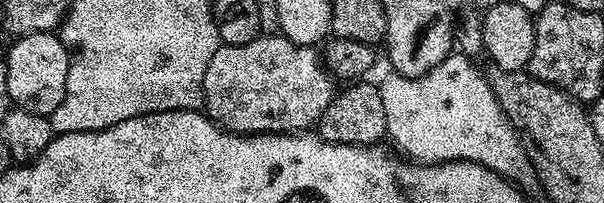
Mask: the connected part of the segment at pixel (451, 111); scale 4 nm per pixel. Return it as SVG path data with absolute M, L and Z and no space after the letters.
M460 52L448 54L438 66L431 68L418 78L408 78L402 74L390 73L390 78L379 82L383 96L383 113L387 115L387 134L402 150L402 155L421 164L439 162L474 162L494 170L502 176L514 176L527 170L527 154L519 141L513 123L501 111L499 100L491 88L488 77L477 71L477 64Z

